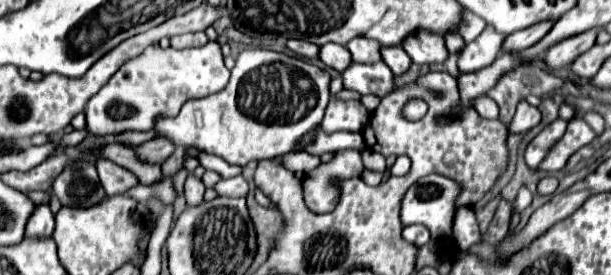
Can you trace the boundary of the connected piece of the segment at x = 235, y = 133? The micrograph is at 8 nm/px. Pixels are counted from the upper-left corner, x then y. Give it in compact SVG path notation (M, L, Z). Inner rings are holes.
M247 48L239 52L235 66L231 68L231 80L221 92L199 100L187 100L179 116L157 120L155 128L159 134L177 144L177 150L163 162L163 174L171 176L183 168L185 146L195 146L201 152L219 156L235 166L245 166L251 160L277 158L293 150L319 156L339 148L363 148L365 142L361 134L325 134L319 128L323 110L331 98L329 84L331 76L327 70L301 58L263 48ZM315 128L319 128L319 138L301 146L301 138Z

